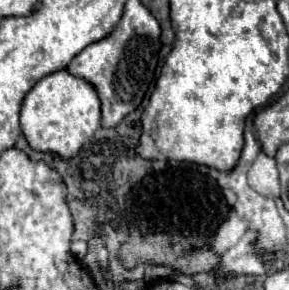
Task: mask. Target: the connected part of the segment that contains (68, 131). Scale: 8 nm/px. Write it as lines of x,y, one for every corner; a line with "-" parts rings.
67,69
45,75
27,93
21,107
21,129
35,151
53,151
69,159
101,127
101,103
95,87

